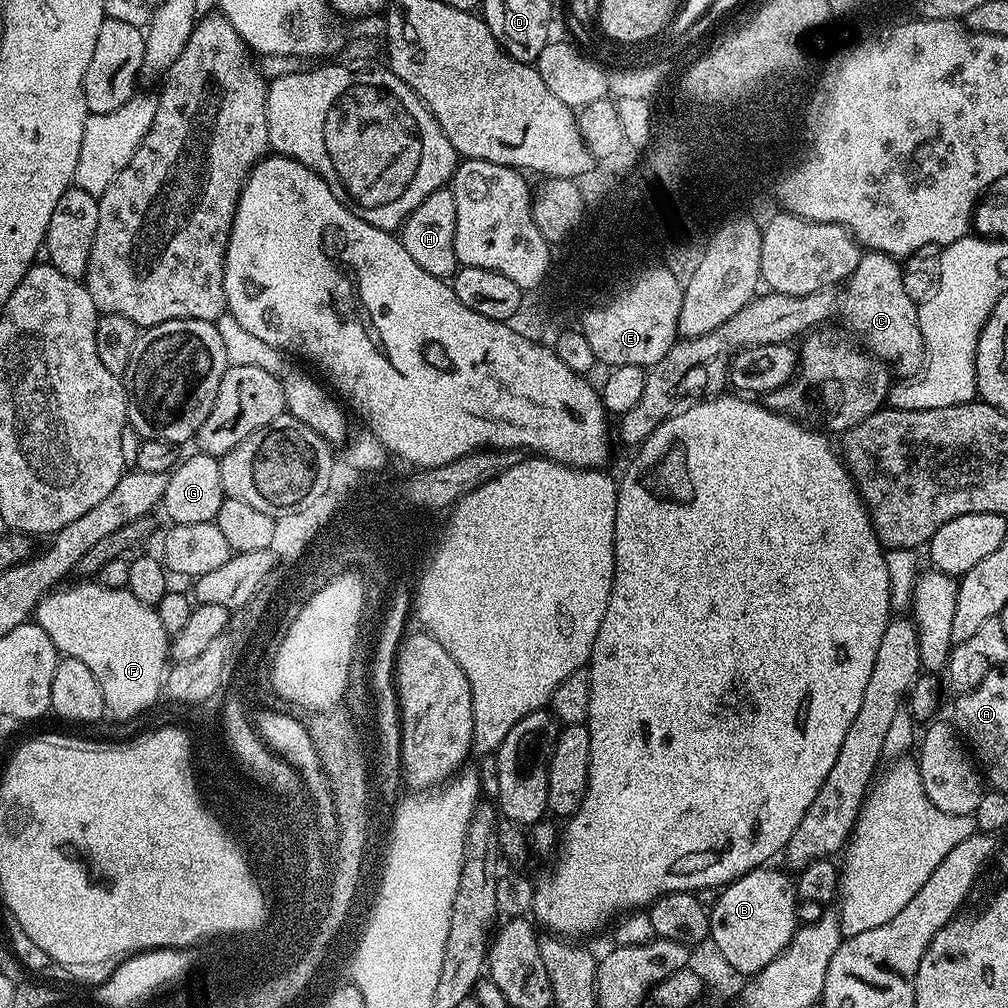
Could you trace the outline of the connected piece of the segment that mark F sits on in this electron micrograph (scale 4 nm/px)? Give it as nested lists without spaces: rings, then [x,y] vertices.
[[[95,582],[72,584],[69,588],[57,586],[47,592],[38,603],[34,613],[34,623],[42,626],[50,634],[57,653],[61,657],[78,658],[78,662],[88,667],[90,674],[98,678],[102,686],[102,698],[105,709],[120,720],[128,720],[139,712],[144,712],[159,696],[162,696],[162,685],[166,680],[166,669],[170,664],[170,637],[162,630],[155,607],[143,604],[127,588],[111,588]]]

